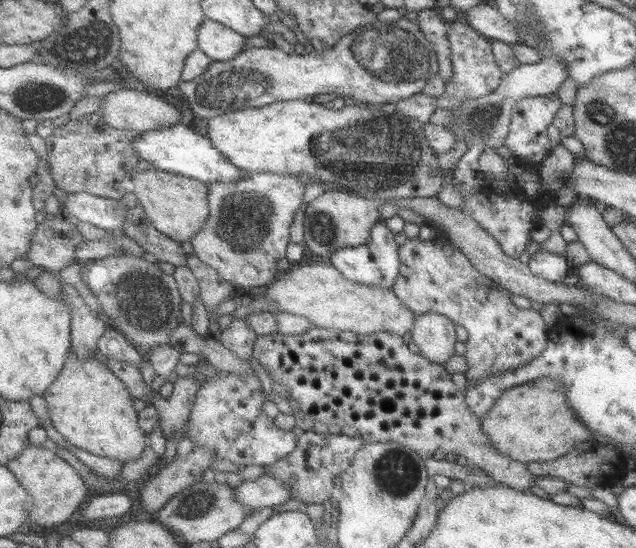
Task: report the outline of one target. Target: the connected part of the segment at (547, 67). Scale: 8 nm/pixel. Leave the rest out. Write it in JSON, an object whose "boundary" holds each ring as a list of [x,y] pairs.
{"boundary":[[[548,57],[548,59],[542,59],[537,64],[518,64],[518,67],[514,68],[510,73],[507,73],[501,79],[500,85],[491,93],[478,98],[471,98],[462,102],[458,107],[452,109],[450,112],[450,124],[446,125],[446,129],[449,130],[456,142],[465,142],[466,146],[474,146],[476,142],[483,142],[484,148],[497,149],[505,144],[505,138],[507,137],[510,125],[510,116],[512,108],[522,101],[523,98],[530,98],[534,96],[546,96],[556,92],[556,88],[562,84],[564,80],[568,78],[568,71],[566,71],[566,65]]]}

